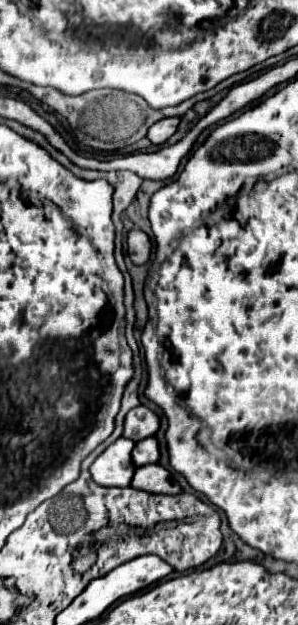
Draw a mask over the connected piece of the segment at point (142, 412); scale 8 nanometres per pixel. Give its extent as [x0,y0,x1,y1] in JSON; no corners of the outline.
[123,405,159,441]

